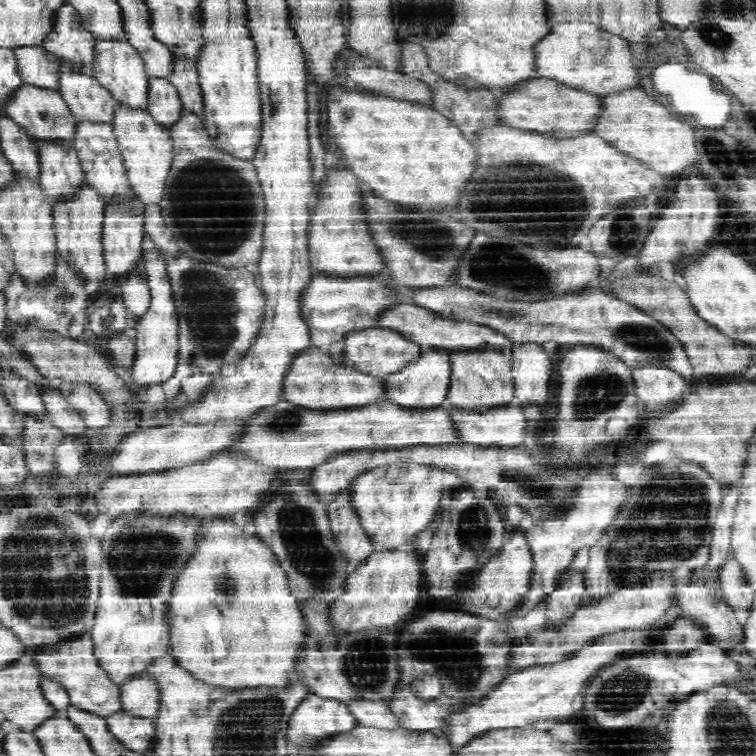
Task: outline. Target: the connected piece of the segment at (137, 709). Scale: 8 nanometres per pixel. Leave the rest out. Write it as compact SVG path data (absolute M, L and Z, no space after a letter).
M140 671L121 684L125 711L140 718L156 718L162 705L162 682L150 671Z

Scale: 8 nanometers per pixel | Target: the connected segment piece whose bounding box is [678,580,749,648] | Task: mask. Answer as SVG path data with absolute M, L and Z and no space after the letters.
M703 581L682 584L680 590L682 602L686 602L684 614L692 616L692 620L702 624L706 630L714 630L714 640L718 640L720 648L736 648L744 646L744 624L748 622L748 610L730 608L724 602L716 602L714 596L706 590Z

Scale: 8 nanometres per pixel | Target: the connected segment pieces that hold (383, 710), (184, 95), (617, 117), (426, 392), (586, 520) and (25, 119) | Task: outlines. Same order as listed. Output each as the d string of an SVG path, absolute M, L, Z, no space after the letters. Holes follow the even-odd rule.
M363 701L349 705L362 725L381 729L402 728L400 718L390 705L384 702Z
M177 59L174 64L174 74L168 78L179 92L185 112L192 112L201 119L206 116L204 111L204 93L200 85L199 74L194 64L187 64L183 59Z
M628 90L610 95L602 95L606 101L606 110L594 128L606 141L614 143L620 151L640 158L652 169L667 175L682 174L688 168L698 166L696 150L696 130L684 118L672 114L662 102L644 90ZM656 162L656 166L652 166Z
M423 349L402 370L387 377L388 401L394 401L408 407L434 407L442 405L448 396L452 384L452 356L448 349Z
M584 464L582 466L584 482L586 482L586 494L582 494L582 502L578 502L578 510L574 510L574 514L570 514L570 518L564 518L562 522L544 522L534 526L530 532L526 532L526 536L530 538L530 546L534 546L534 558L538 558L538 570L534 570L532 576L532 594L528 594L528 598L532 598L530 602L526 602L526 610L522 610L520 616L524 616L530 608L534 608L540 604L542 600L538 598L548 598L552 592L560 584L560 574L562 568L570 565L572 558L578 554L580 548L592 548L596 546L602 538L604 538L604 530L608 530L622 514L624 504L630 498L630 486L622 480L618 480L614 474L596 468L594 464Z
M32 85L22 86L8 102L6 114L22 125L30 136L38 137L43 144L74 147L79 120L74 117L65 98L58 91Z

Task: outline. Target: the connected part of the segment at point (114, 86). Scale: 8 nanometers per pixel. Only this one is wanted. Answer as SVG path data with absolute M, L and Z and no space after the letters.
M97 40L96 76L94 78L114 97L121 106L132 110L148 108L148 94L150 94L150 77L145 70L145 62L141 54L129 43L116 45L114 42Z

